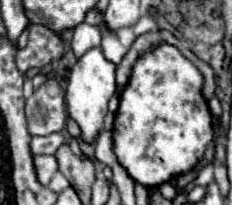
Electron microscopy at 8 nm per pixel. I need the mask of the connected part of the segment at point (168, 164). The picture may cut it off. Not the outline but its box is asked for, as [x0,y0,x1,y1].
[114,43,212,187]

